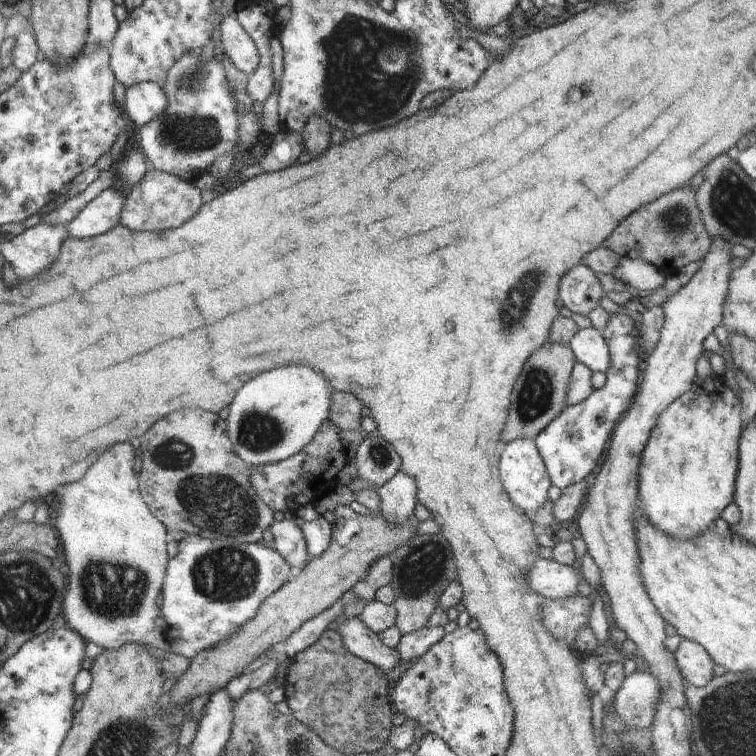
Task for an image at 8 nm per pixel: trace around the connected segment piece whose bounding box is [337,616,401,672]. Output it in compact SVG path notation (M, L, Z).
M360 616L341 620L338 627L342 642L350 654L374 664L385 672L399 665L398 661L401 658L398 649L386 646L380 635L370 630Z

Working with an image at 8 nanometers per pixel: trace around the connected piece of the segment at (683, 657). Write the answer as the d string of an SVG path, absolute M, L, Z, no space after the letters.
M682 639L674 658L684 681L696 687L703 687L715 677L715 662L700 644L690 639Z

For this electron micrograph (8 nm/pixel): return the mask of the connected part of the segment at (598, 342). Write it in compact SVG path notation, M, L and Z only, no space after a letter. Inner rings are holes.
M594 327L579 329L569 342L575 360L587 366L593 373L610 368L610 353L605 337Z

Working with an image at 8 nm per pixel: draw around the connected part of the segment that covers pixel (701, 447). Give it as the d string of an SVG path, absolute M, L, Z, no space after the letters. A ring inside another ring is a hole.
M715 374L706 376L704 380L696 378L692 384L692 388L688 392L682 394L680 398L676 398L662 414L658 417L656 426L650 433L650 438L644 447L642 452L642 458L640 459L640 468L638 471L638 509L639 513L645 517L645 519L656 526L658 530L662 530L664 534L668 534L670 538L678 538L678 540L690 540L690 538L696 538L700 536L704 530L708 530L710 524L714 524L716 519L721 516L721 512L733 501L734 486L736 484L736 476L739 468L739 440L743 433L744 424L742 422L742 406L741 400L736 396L736 392L732 389L726 388L721 378L716 378Z

